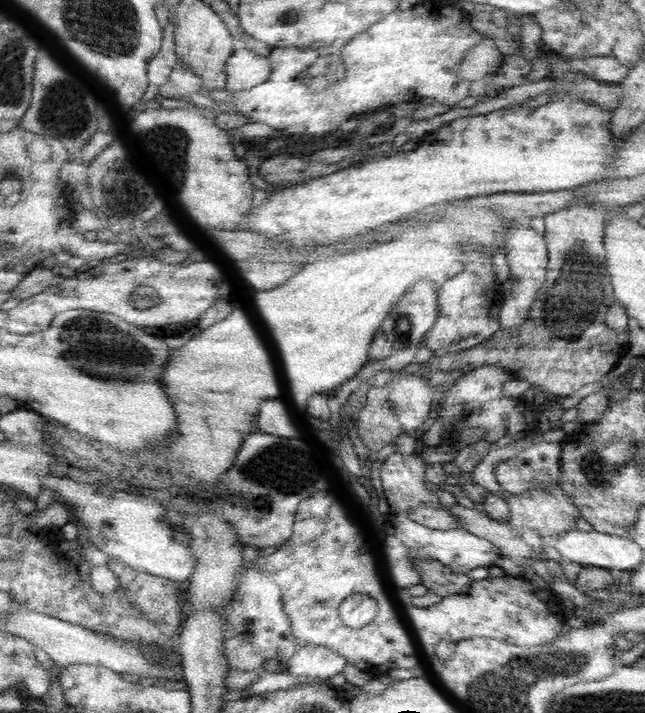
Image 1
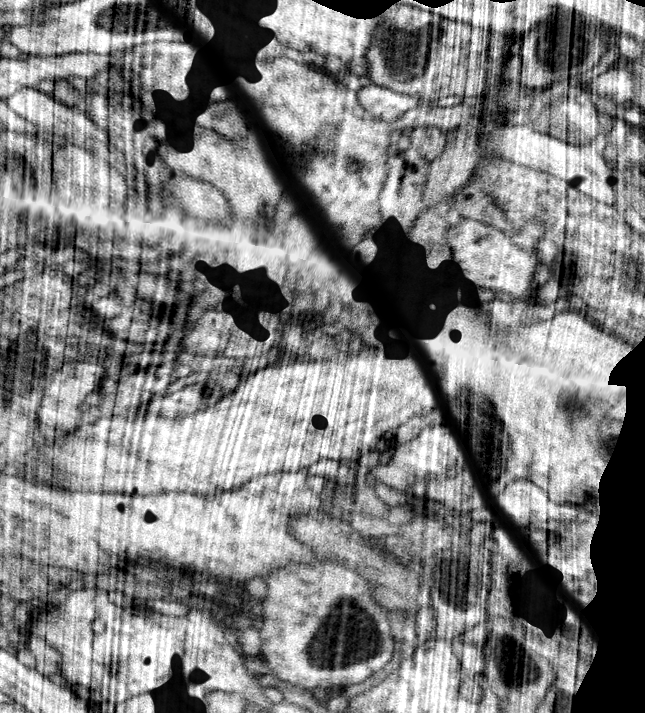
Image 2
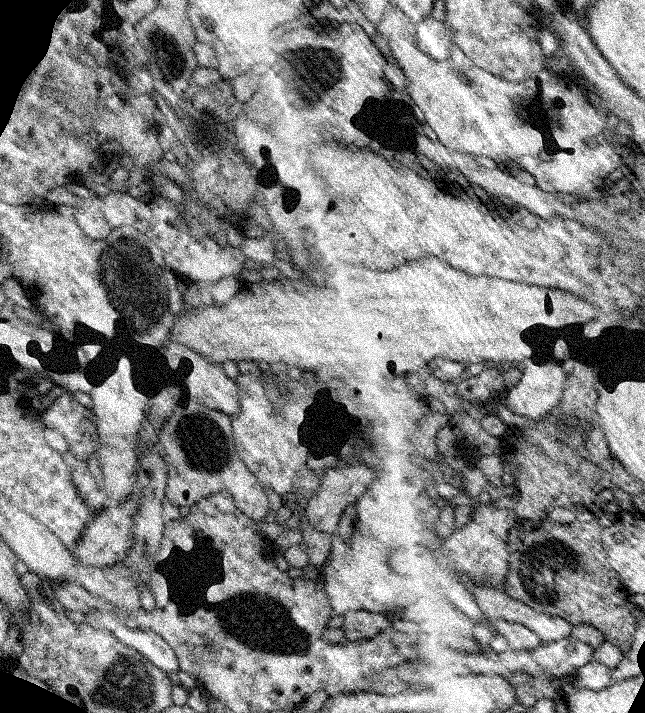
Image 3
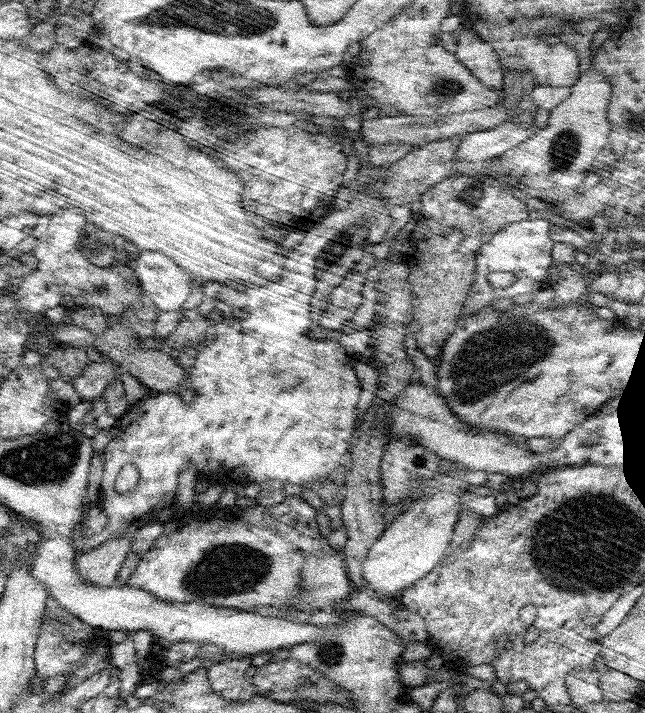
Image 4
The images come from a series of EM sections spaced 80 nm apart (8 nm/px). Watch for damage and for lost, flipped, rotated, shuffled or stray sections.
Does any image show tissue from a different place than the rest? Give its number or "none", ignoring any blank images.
none

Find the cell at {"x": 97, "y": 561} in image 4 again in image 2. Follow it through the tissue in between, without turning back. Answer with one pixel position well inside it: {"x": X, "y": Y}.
{"x": 223, "y": 118}

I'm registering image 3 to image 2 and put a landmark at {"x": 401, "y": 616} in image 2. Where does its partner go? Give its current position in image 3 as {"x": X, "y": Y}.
{"x": 263, "y": 107}

